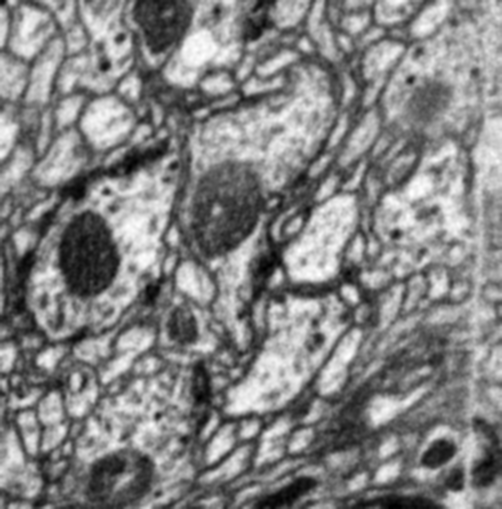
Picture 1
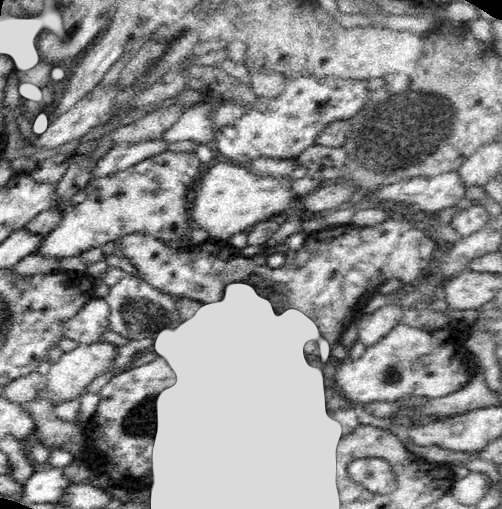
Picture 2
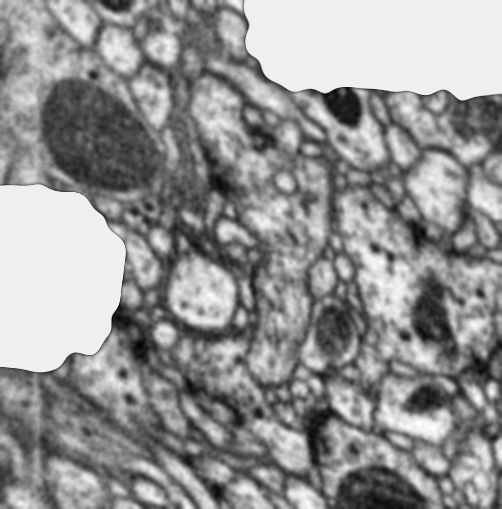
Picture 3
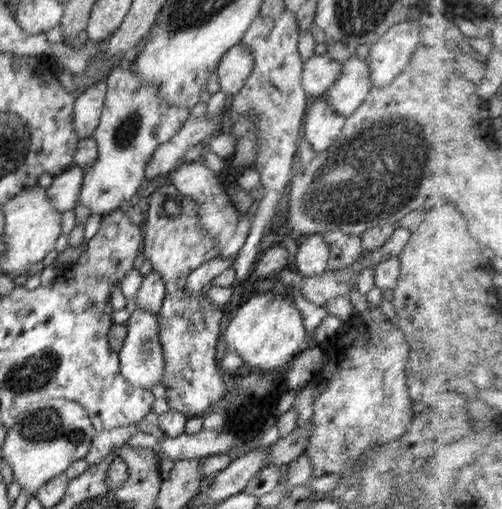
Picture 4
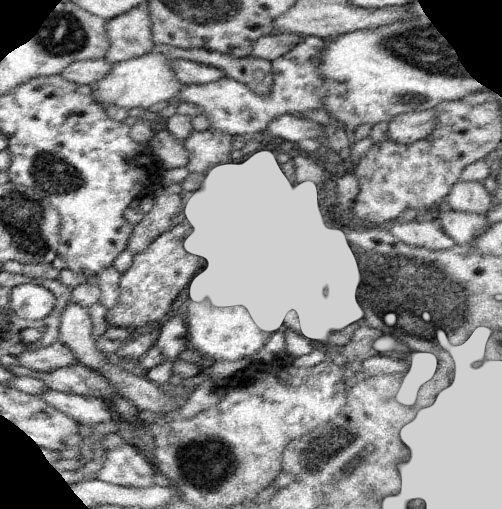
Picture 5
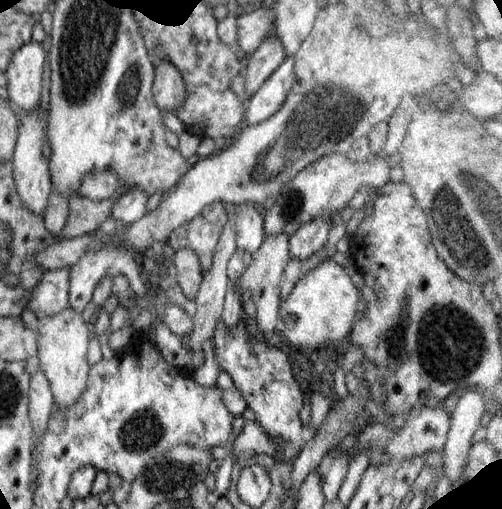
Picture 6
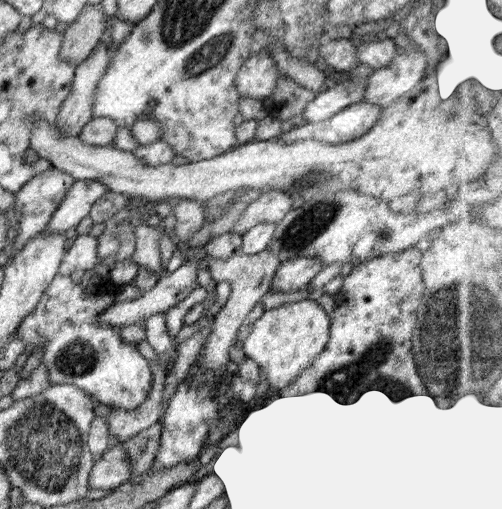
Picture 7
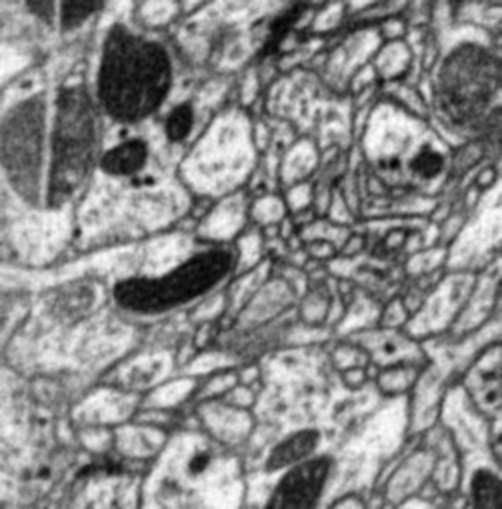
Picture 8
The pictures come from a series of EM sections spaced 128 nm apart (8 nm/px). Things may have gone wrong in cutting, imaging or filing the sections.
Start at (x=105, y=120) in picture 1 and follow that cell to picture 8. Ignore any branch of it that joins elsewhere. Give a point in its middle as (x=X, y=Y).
(x=481, y=237)

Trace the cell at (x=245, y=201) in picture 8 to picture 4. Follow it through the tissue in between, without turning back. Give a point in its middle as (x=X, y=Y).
(x=318, y=290)

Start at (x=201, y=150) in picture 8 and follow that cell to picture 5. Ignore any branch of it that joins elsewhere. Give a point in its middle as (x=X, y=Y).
(x=226, y=321)

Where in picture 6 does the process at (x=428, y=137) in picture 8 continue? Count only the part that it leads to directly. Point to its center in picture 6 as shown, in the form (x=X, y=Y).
(x=135, y=406)

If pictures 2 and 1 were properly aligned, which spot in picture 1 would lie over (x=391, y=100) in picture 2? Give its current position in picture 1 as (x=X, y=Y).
(x=452, y=133)

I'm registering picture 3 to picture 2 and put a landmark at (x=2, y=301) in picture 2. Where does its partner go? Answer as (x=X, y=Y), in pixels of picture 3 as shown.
(x=349, y=486)

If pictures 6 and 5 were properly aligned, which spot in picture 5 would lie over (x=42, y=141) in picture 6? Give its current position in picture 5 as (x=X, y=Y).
(x=320, y=23)

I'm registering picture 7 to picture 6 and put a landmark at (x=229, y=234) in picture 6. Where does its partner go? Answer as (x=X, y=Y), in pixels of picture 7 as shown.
(x=241, y=222)

